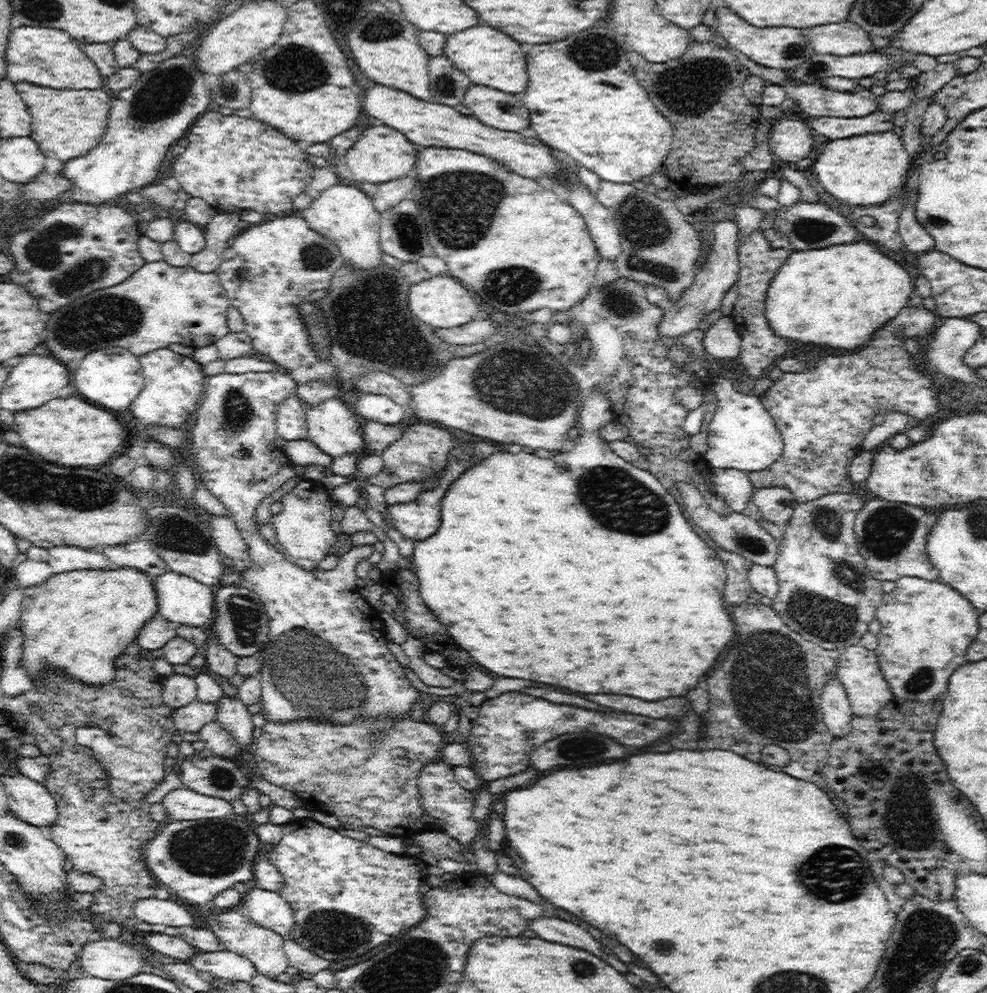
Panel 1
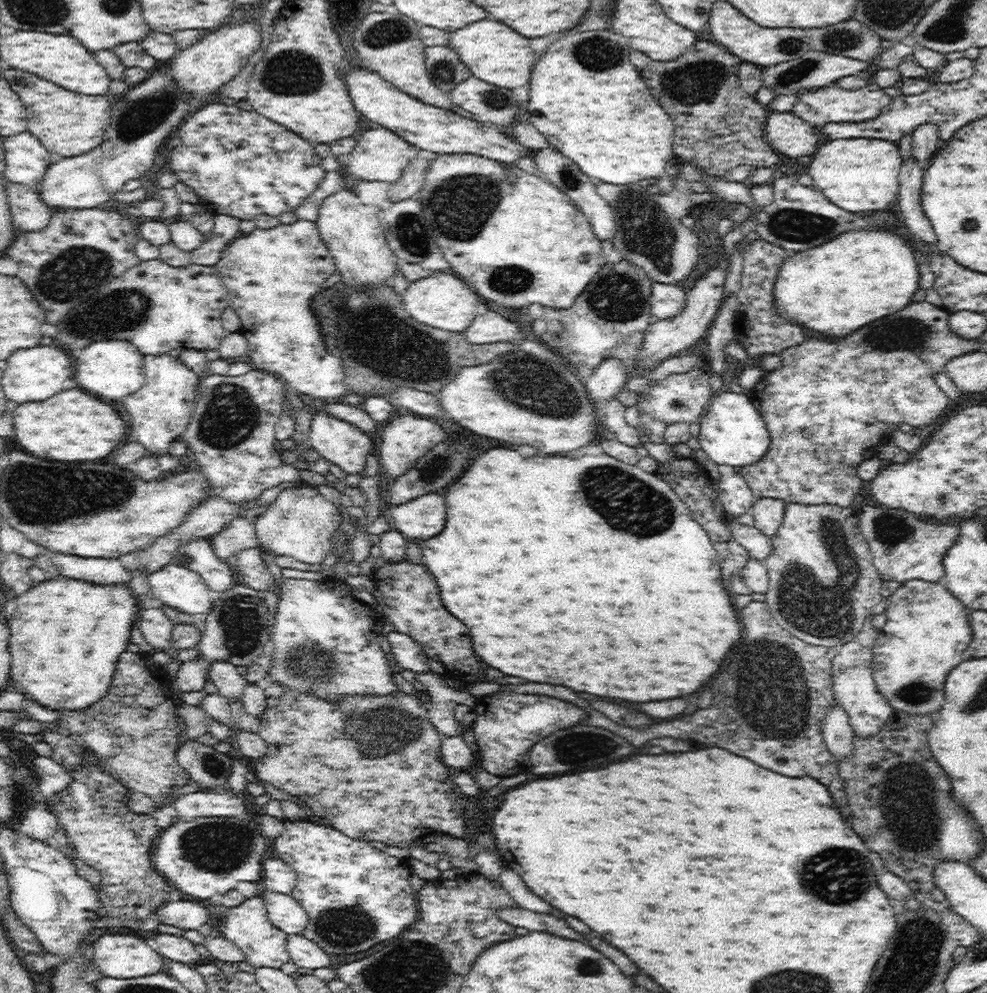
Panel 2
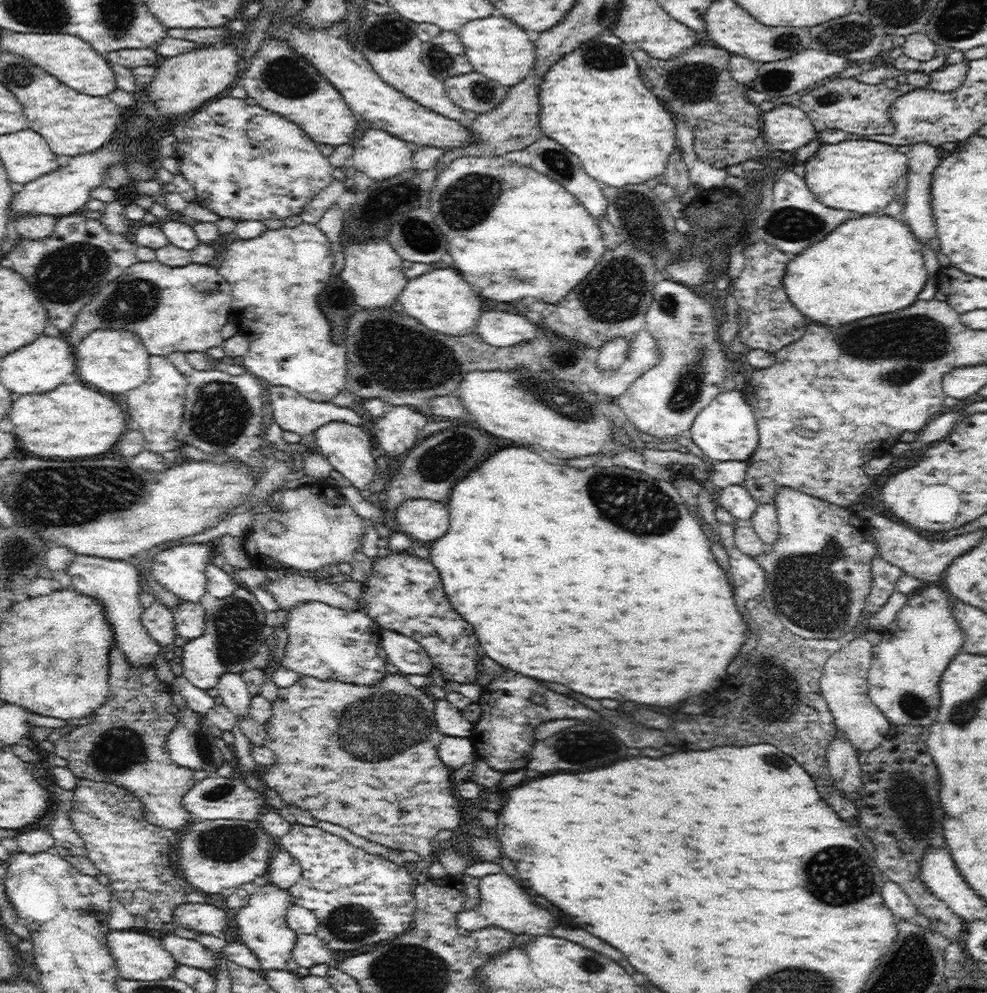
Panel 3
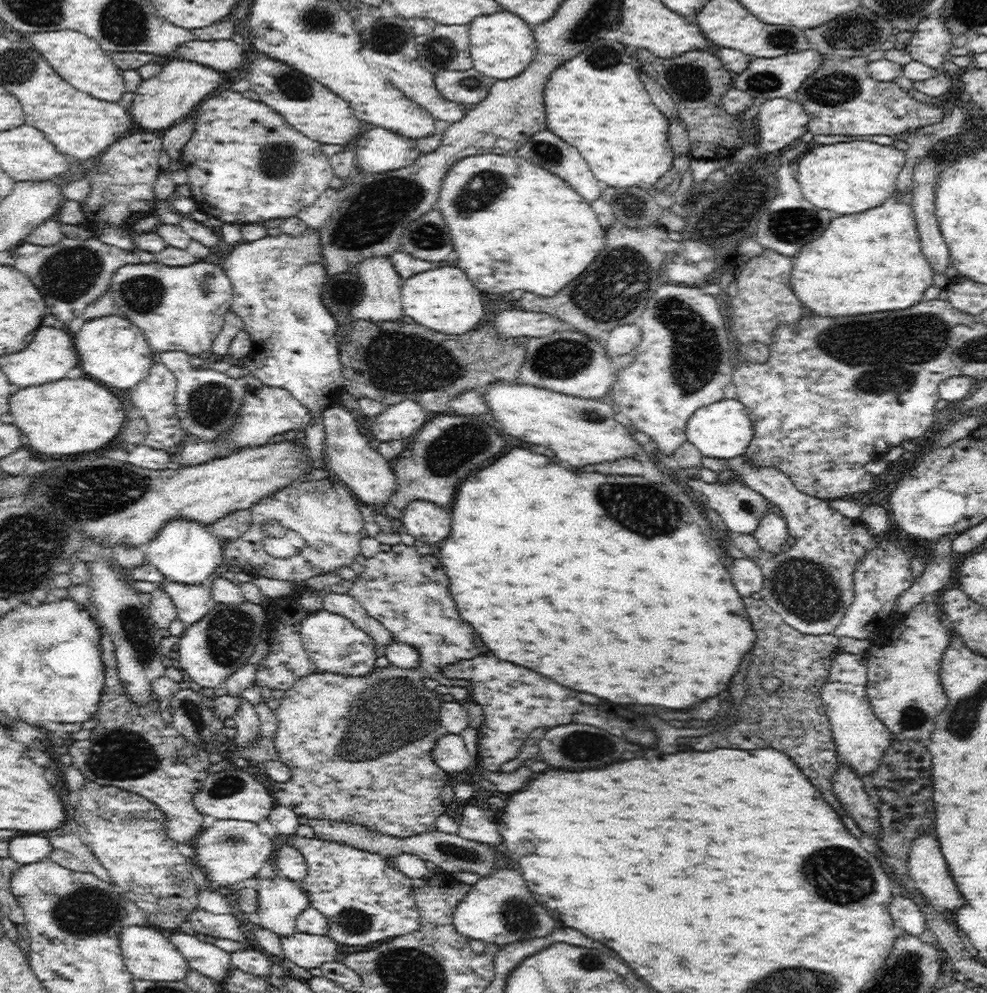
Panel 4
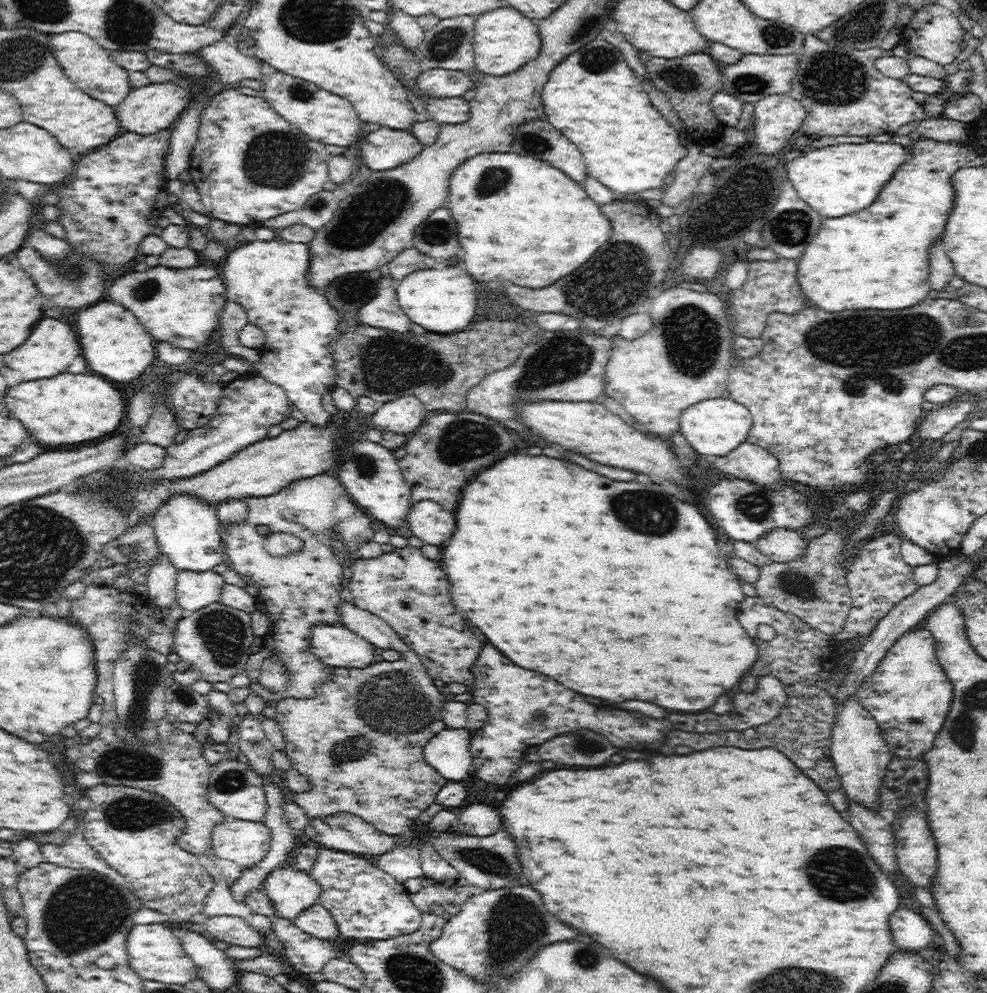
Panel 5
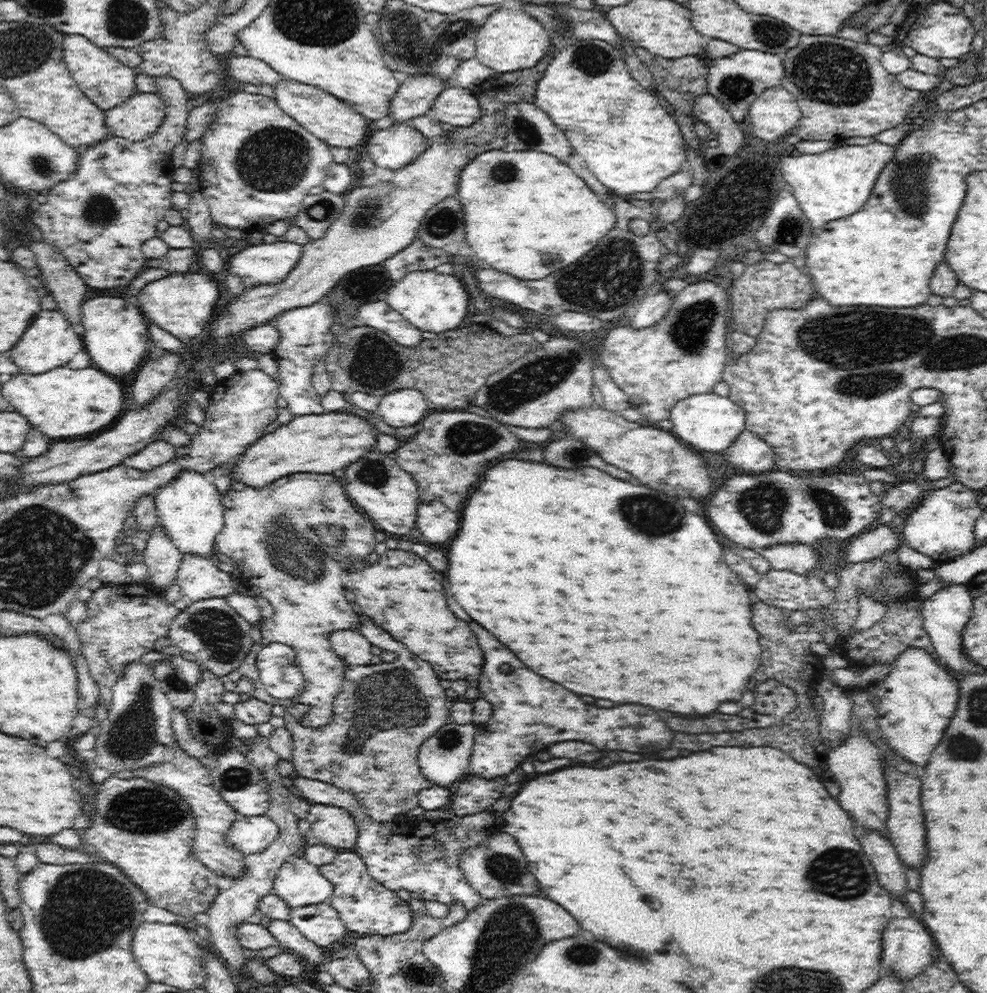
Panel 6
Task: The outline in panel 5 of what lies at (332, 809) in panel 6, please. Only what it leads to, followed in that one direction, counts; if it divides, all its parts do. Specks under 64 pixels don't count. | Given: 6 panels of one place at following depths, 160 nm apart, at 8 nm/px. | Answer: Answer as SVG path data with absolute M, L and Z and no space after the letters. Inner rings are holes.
M349 812L310 818L315 840L329 849L357 855L381 855L394 848L398 837L380 832L369 822Z

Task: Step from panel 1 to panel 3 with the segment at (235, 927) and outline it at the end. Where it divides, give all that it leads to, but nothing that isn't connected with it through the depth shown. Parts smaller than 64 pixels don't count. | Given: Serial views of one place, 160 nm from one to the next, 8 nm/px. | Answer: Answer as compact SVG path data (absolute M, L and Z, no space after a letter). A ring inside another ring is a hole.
M270 883L257 887L256 893L250 896L249 901L235 916L240 942L256 954L262 971L270 969L284 970L292 956L297 934L288 926L286 911L288 907L291 907L293 901L294 899L288 893L288 889L278 888Z

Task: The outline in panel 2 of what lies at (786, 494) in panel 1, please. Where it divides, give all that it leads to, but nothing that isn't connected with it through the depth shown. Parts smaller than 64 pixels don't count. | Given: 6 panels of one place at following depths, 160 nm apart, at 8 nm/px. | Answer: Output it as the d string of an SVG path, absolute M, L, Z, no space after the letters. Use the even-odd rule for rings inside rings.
M774 497L757 499L750 510L755 520L754 526L766 536L774 536L782 524L786 504L786 501Z

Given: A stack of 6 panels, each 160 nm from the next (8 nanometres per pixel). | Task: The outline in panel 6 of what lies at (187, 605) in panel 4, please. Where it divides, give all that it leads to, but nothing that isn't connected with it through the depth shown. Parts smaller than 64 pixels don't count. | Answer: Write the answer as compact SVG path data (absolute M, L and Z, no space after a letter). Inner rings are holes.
M213 553L210 556L183 554L177 572L177 584L182 594L196 602L206 598L227 597L238 591L241 583L234 581L230 573L218 567L221 559L220 554Z

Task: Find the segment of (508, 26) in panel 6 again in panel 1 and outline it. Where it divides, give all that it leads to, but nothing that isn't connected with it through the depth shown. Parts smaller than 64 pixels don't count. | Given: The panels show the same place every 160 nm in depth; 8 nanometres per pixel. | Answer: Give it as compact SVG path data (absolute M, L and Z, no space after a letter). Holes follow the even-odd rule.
M484 24L484 26L474 26L468 30L447 35L443 54L473 84L483 84L502 92L518 94L518 92L524 92L528 86L526 54L520 48L522 46L516 40L512 40L512 36Z

